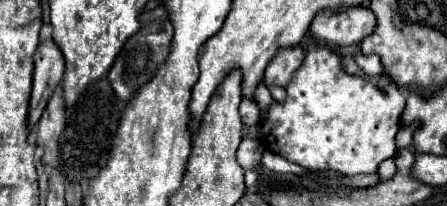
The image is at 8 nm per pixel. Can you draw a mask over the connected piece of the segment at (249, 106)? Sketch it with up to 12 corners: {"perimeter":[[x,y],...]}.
{"perimeter":[[243,99],[239,111],[247,127],[259,121],[255,99]]}

